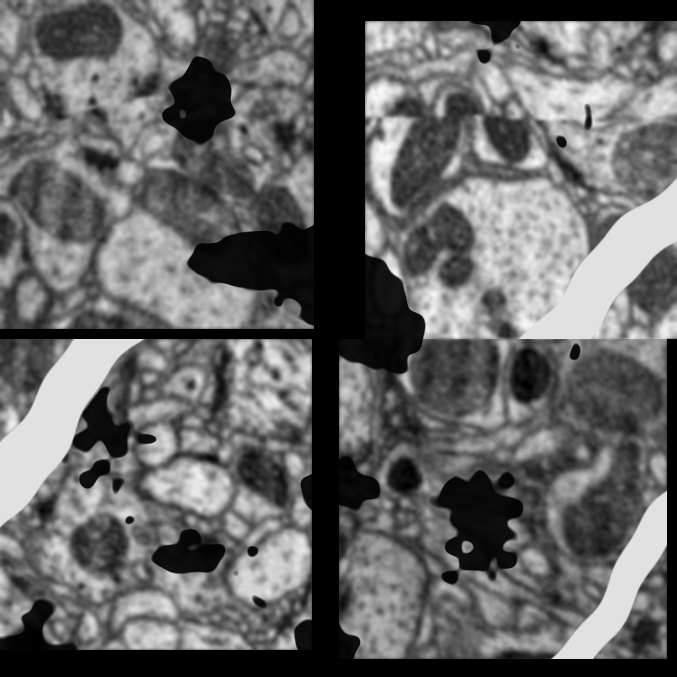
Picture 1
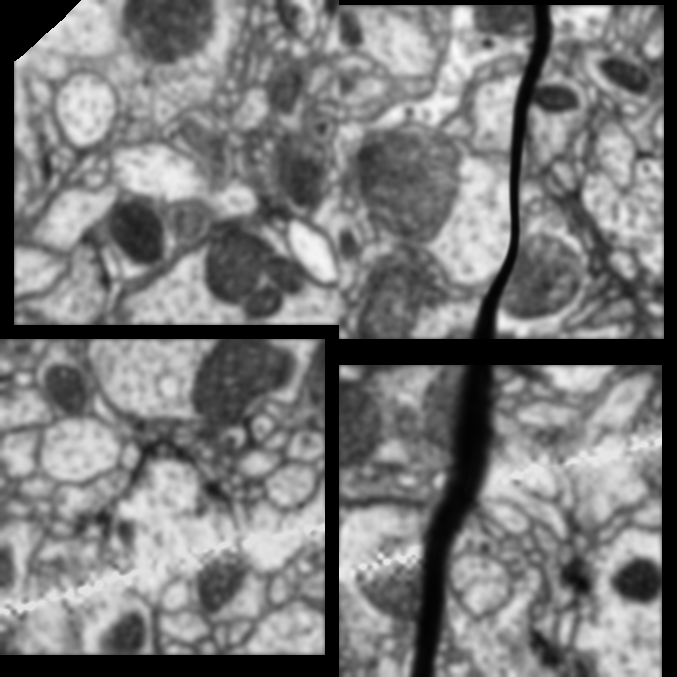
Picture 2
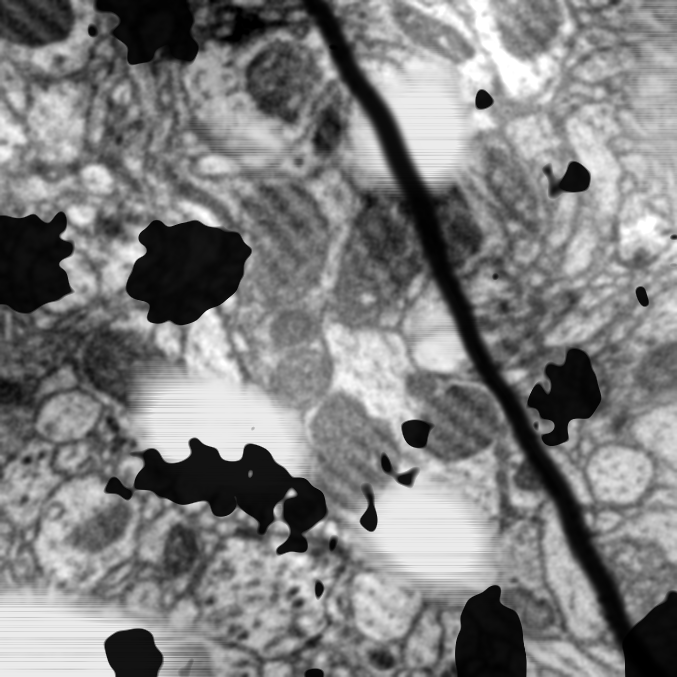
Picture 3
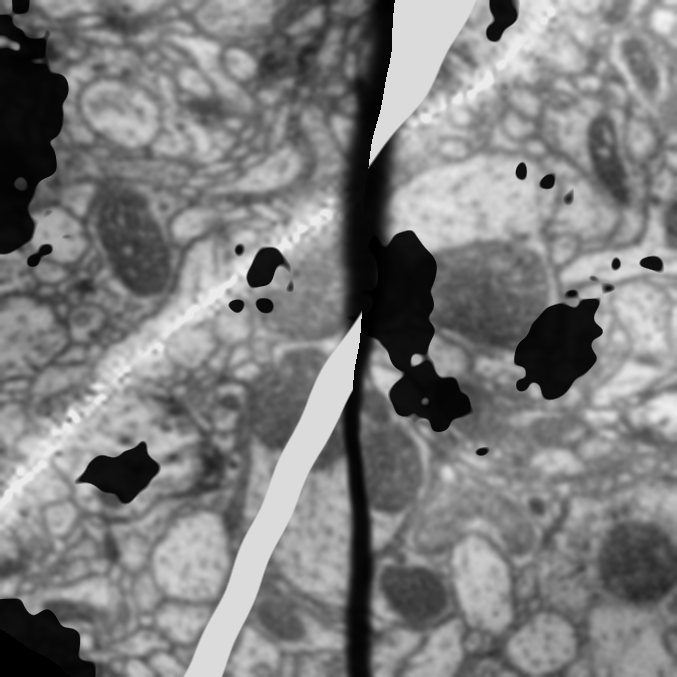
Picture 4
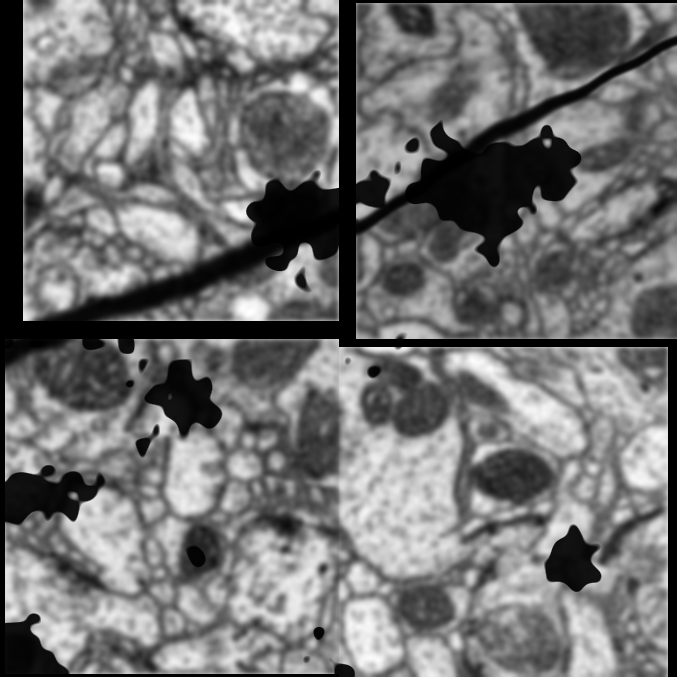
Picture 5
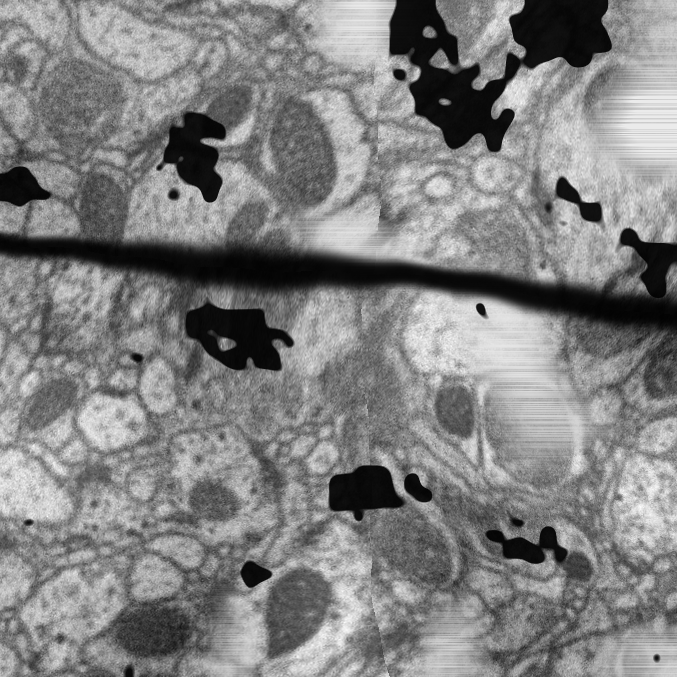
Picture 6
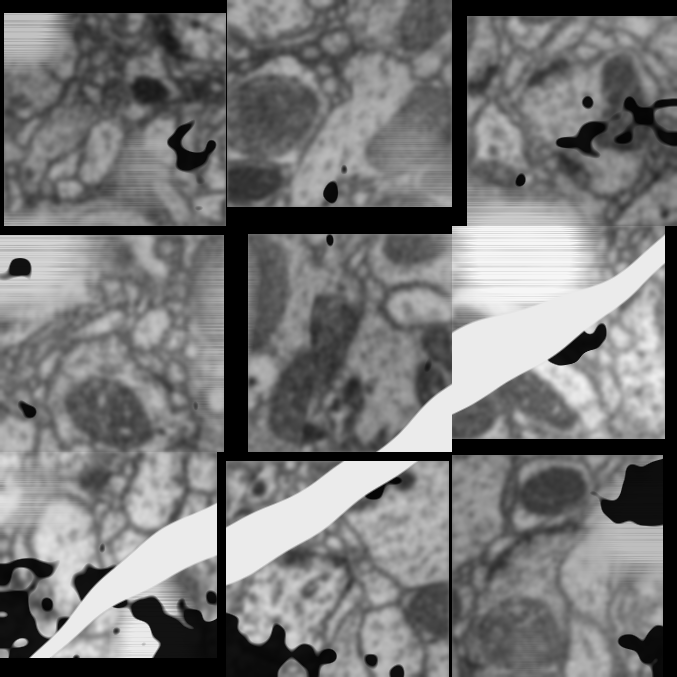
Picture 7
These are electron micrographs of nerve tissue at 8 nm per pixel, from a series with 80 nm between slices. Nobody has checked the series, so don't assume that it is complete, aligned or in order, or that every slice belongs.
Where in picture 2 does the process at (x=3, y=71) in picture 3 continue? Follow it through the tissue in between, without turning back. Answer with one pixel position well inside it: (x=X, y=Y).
(x=657, y=512)

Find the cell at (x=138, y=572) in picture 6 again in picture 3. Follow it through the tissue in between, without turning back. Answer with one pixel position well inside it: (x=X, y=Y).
(x=67, y=416)

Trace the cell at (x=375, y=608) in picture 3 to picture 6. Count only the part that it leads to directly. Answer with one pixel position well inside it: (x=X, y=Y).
(x=54, y=231)

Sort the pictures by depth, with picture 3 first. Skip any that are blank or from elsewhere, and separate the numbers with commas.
3, 4, 2, 5, 7, 1, 6

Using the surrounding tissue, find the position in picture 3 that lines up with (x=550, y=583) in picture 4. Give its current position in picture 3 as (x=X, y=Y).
(x=591, y=431)

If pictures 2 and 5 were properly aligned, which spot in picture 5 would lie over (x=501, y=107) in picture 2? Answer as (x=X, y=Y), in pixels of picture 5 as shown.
(x=471, y=104)

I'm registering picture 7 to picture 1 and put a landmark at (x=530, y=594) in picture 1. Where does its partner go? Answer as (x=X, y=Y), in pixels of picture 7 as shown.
(x=36, y=185)

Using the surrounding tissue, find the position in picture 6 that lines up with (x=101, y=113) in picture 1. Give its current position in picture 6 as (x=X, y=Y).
(x=616, y=282)

